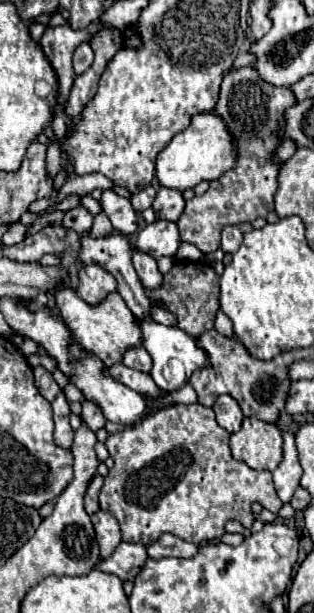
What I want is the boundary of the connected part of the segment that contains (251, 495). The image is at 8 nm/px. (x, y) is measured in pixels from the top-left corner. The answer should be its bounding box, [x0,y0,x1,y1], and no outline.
[99,403,283,547]

